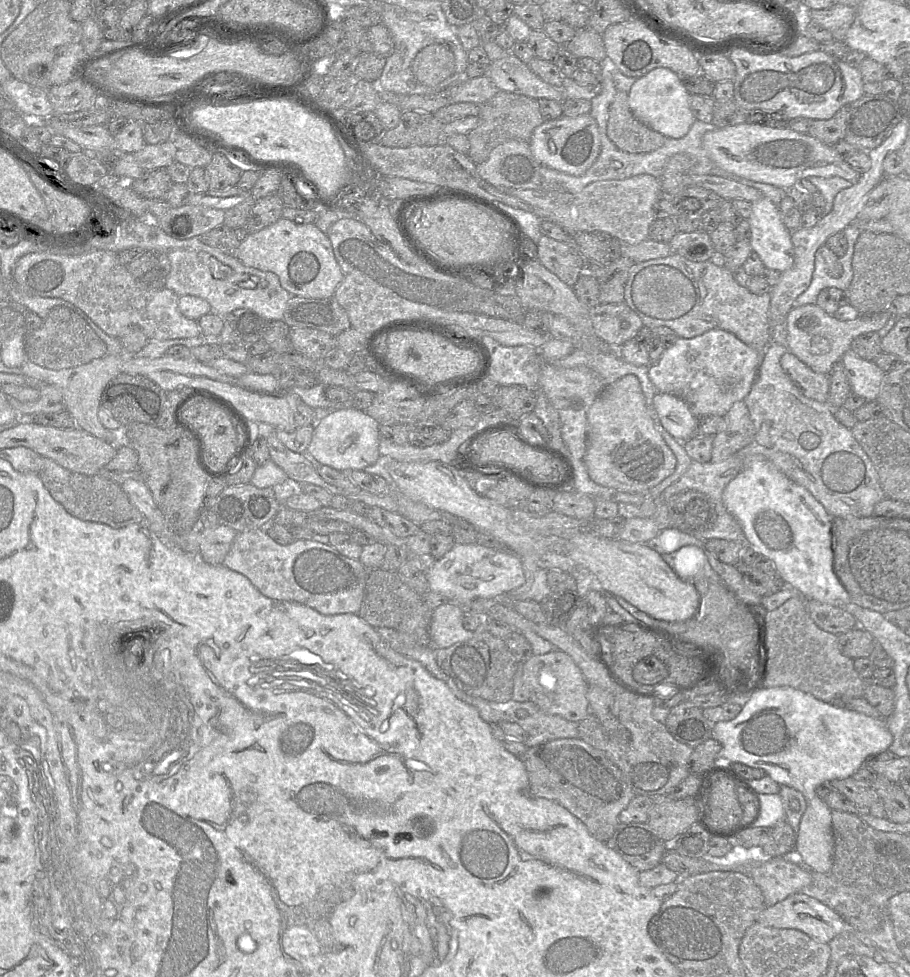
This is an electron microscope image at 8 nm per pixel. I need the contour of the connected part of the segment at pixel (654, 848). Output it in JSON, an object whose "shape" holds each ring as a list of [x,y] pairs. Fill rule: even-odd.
{"shape":[[[619,823],[606,845],[638,871],[661,863],[667,844],[647,823]]]}

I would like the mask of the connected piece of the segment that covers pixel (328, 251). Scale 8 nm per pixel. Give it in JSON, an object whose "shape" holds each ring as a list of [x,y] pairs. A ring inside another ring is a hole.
{"shape":[[[281,217],[275,223],[248,234],[239,243],[234,256],[247,267],[274,273],[292,296],[330,298],[343,280],[328,235],[315,224],[296,224]]]}

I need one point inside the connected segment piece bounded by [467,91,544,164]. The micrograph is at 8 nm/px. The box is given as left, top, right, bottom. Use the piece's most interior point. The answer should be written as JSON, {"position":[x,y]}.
{"position":[505,116]}

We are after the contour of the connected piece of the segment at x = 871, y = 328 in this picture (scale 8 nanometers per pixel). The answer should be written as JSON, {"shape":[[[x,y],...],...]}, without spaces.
{"shape":[[[816,304],[793,307],[785,319],[787,349],[814,372],[829,375],[833,365],[850,350],[856,337],[868,332],[878,332],[890,317],[891,314],[886,310],[872,315],[859,315],[854,320],[840,321]]]}

